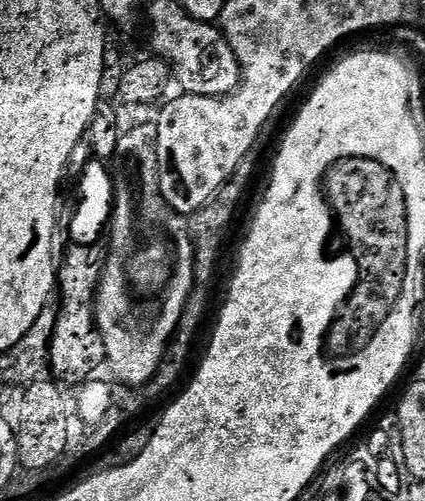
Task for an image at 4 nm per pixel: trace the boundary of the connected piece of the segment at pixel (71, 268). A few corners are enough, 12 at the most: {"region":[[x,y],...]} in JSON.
{"region":[[109,243],[69,246],[48,363],[77,386],[106,363],[93,305]]}

